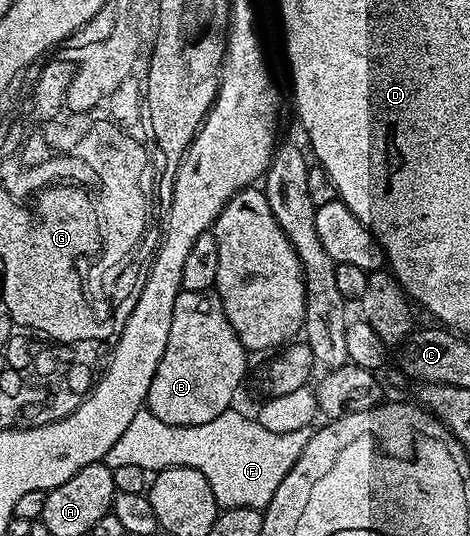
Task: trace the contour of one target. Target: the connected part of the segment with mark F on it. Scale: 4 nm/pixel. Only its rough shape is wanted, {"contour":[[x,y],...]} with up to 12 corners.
{"contour":[[147,407],[103,462],[206,475],[217,506],[263,511],[314,429],[227,409],[167,425]]}

